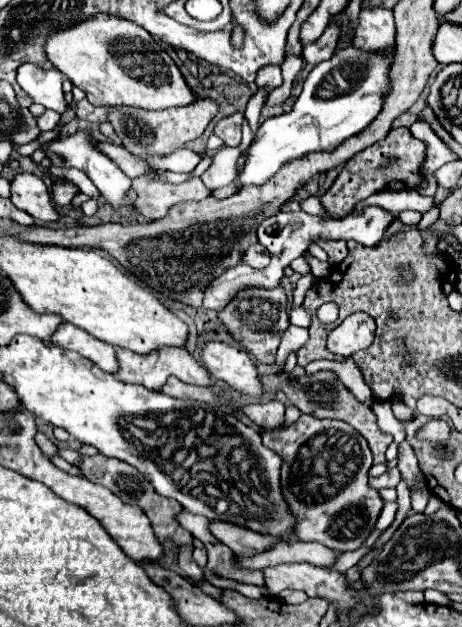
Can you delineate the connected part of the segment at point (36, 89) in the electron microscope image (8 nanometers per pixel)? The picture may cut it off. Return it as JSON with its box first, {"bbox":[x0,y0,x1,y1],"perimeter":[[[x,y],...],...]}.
{"bbox":[18,64,70,114],"perimeter":[[[22,64],[18,68],[18,84],[26,88],[26,94],[36,104],[56,110],[58,114],[64,114],[70,108],[64,98],[62,80],[64,80],[64,74],[56,70],[44,70],[36,64]]]}

